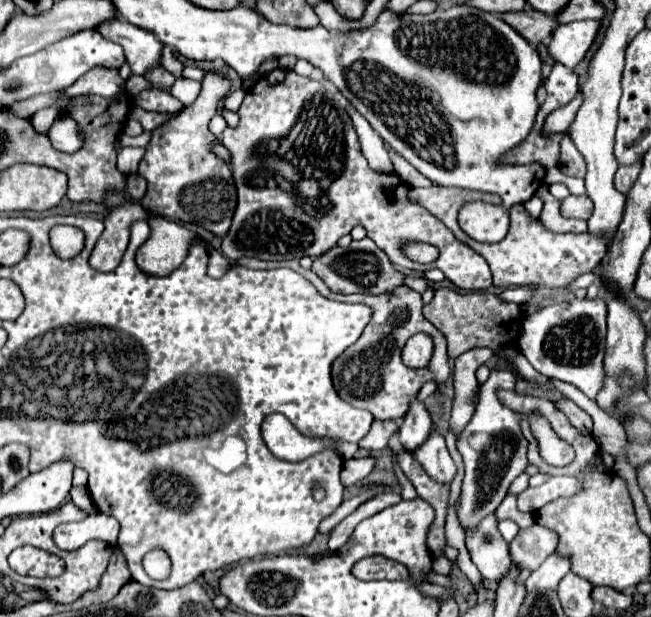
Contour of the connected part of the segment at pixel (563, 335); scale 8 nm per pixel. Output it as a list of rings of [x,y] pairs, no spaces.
[[[574,298],[562,304],[550,304],[534,314],[528,314],[520,328],[518,346],[526,360],[544,376],[552,380],[562,380],[578,390],[582,390],[588,398],[596,398],[596,394],[604,388],[604,346],[606,346],[606,306],[602,298]]]

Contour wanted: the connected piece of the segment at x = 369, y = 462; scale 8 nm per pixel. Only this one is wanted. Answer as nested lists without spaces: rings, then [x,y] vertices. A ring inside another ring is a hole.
[[[351,458],[344,460],[340,478],[344,486],[352,486],[354,482],[366,478],[374,470],[374,460],[372,458]]]

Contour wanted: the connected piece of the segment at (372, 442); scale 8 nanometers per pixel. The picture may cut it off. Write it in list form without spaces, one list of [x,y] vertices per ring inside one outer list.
[[[388,420],[388,422],[374,422],[366,436],[358,442],[358,446],[366,448],[366,450],[382,450],[382,448],[388,446],[388,440],[396,432],[398,432],[398,426],[392,420]]]

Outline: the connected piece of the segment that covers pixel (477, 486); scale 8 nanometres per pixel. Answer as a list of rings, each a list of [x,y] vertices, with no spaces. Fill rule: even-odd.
[[[494,370],[480,386],[476,412],[456,442],[466,466],[466,476],[462,480],[462,504],[458,510],[458,520],[464,528],[476,528],[482,518],[492,514],[504,500],[512,480],[528,466],[528,440],[520,432],[522,414],[504,406],[496,396],[500,390],[514,390],[514,386],[516,376],[512,372]]]

